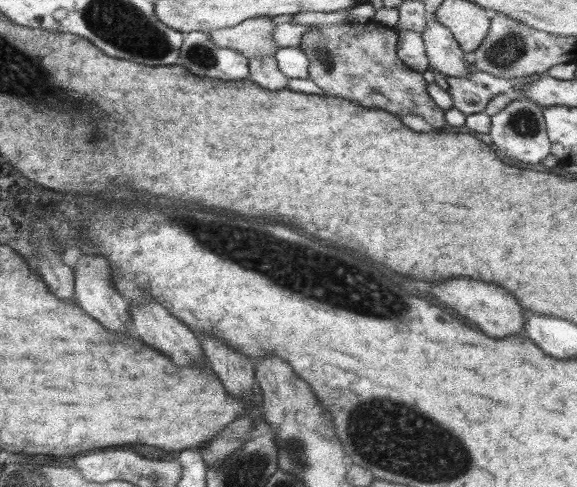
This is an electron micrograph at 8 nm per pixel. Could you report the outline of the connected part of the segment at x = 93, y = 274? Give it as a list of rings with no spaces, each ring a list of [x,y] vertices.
[[[93,255],[79,257],[77,271],[75,271],[75,299],[85,313],[89,313],[109,331],[125,333],[127,321],[129,321],[129,303],[125,301],[123,295],[115,293],[115,287],[111,281],[111,271],[109,271],[107,261],[103,261],[103,257],[93,257]]]

